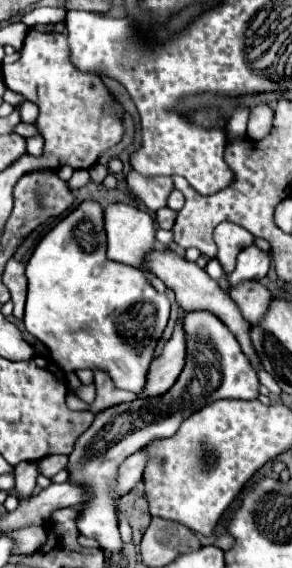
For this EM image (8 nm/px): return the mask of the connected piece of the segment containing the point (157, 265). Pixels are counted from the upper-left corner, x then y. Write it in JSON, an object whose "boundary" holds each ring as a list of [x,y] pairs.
{"boundary":[[[155,249],[151,255],[149,255],[149,269],[155,277],[159,277],[169,289],[173,289],[175,297],[177,297],[177,303],[179,307],[185,311],[185,313],[191,313],[191,311],[209,311],[213,313],[215,317],[219,317],[221,321],[225,321],[225,325],[229,327],[229,331],[237,337],[239,345],[241,345],[241,351],[245,357],[249,357],[251,365],[255,369],[261,369],[261,359],[257,355],[257,351],[253,349],[253,343],[251,343],[251,337],[249,337],[249,323],[245,321],[241,309],[237,307],[237,303],[231,299],[229,291],[223,291],[217,281],[213,281],[205,269],[201,269],[197,263],[191,263],[191,261],[185,261],[183,257],[179,257],[177,253],[173,251],[159,251]]]}

